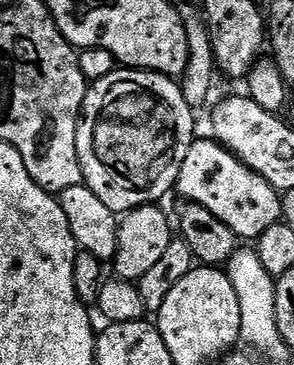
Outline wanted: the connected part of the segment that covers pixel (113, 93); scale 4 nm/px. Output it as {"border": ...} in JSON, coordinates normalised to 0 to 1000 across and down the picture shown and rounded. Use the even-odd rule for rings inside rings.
{"border":[[[398,184],[374,205],[361,205],[361,216],[310,225],[299,236],[299,255],[286,263],[286,290],[272,299],[272,340],[259,345],[259,400],[286,504],[306,512],[306,523],[320,523],[320,534],[333,534],[333,545],[347,545],[347,556],[361,556],[361,567],[374,567],[374,578],[401,589],[418,589],[486,562],[554,553],[554,540],[595,521],[599,493],[619,468],[619,436],[633,436],[633,414],[646,414],[653,389],[670,373],[667,332],[653,323],[653,310],[660,310],[656,290],[643,288],[639,274],[629,271],[622,241],[588,214],[561,211],[554,200],[524,200],[500,189]]]}

